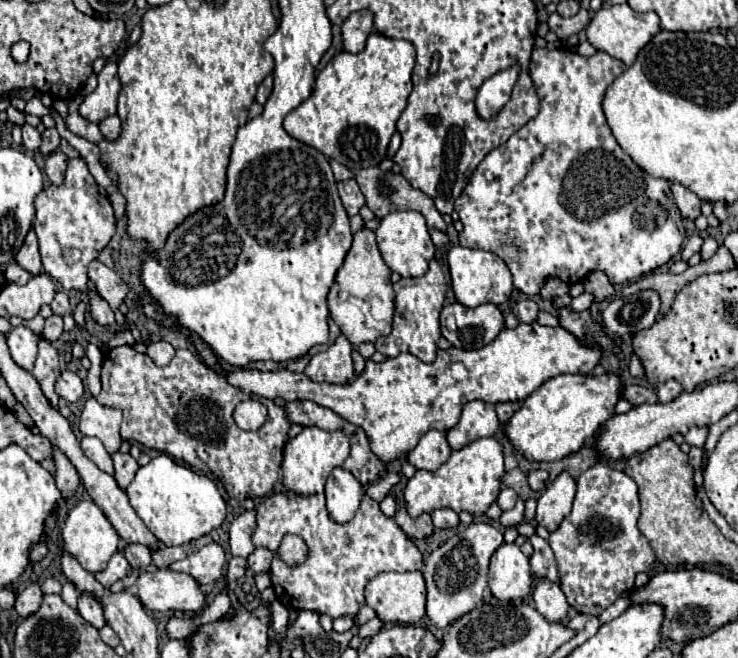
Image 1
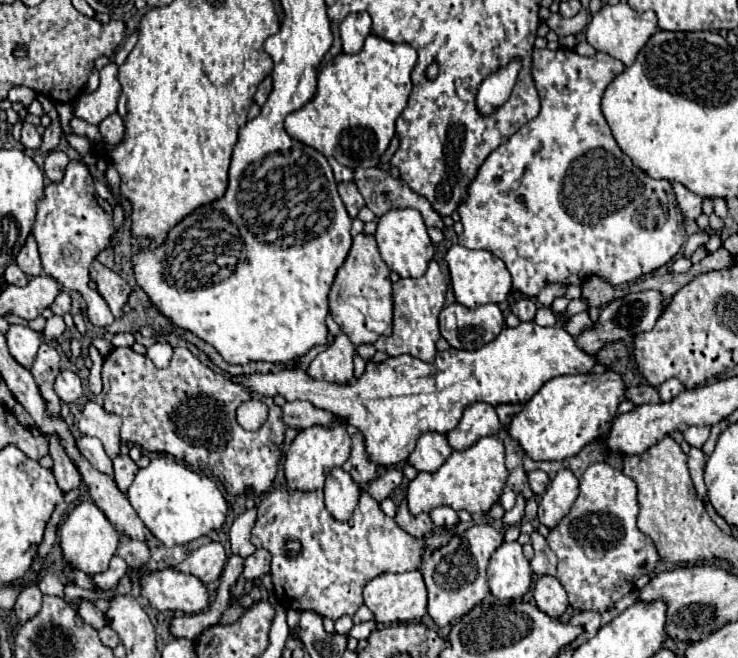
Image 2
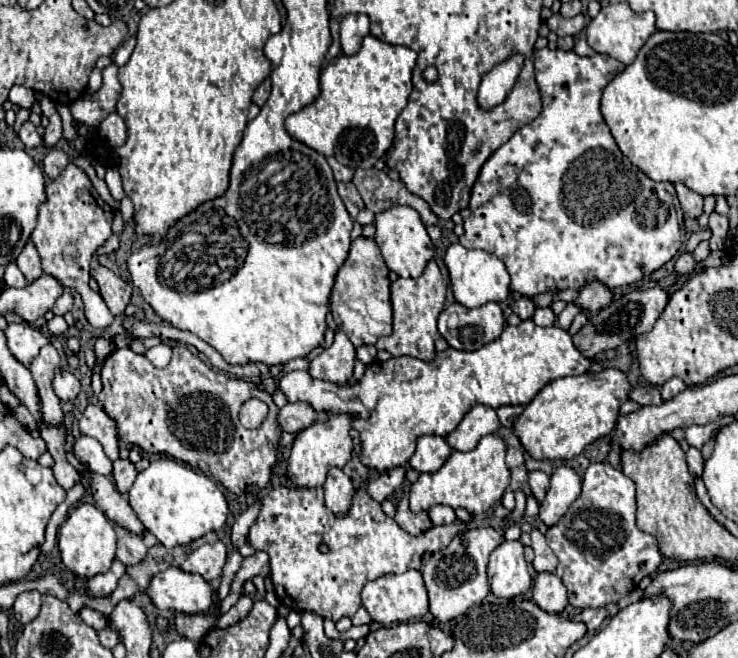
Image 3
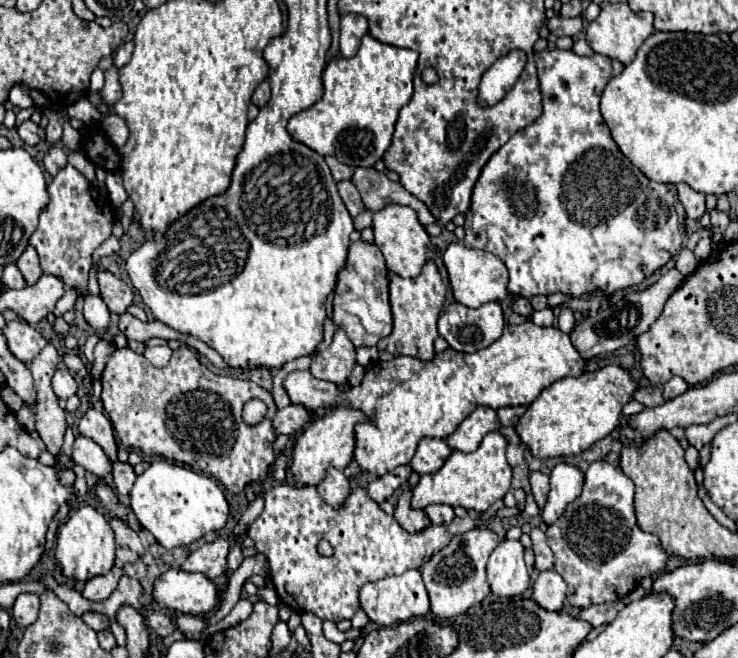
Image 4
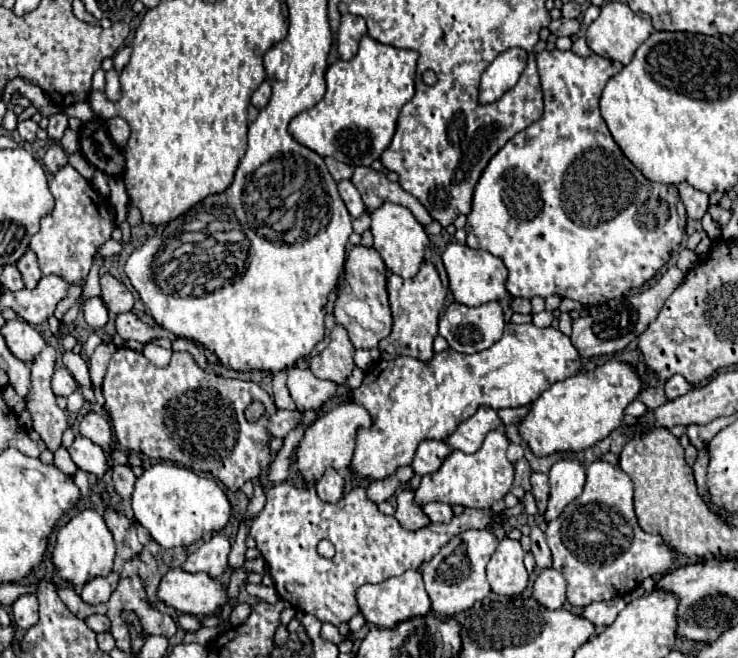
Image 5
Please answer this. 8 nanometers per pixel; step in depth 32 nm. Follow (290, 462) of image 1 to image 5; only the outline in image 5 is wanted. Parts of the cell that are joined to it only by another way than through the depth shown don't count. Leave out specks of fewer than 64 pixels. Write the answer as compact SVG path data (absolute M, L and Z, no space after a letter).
M352 402L338 404L328 414L320 416L316 422L312 422L306 428L300 444L296 446L294 466L298 476L302 476L304 482L316 482L328 466L334 466L336 470L346 470L352 458L352 450L356 446L356 428L370 426L370 424L372 424L372 418L368 416L368 412Z

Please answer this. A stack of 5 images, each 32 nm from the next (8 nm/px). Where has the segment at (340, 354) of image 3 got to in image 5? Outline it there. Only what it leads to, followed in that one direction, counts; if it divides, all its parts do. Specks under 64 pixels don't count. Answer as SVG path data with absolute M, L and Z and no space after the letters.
M334 326L326 350L310 358L310 370L316 378L344 384L354 370L354 346L342 326Z

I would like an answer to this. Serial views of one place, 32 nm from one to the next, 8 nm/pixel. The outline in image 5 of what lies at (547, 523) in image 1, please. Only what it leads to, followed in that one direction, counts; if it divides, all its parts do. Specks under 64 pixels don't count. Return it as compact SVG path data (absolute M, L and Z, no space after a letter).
M560 460L550 470L550 500L544 512L544 520L556 520L562 510L580 496L586 482L586 470L576 460Z

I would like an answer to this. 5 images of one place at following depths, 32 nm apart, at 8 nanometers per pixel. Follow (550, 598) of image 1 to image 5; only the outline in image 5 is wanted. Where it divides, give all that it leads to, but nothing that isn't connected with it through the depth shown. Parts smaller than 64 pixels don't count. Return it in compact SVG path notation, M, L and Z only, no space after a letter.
M554 568L542 570L534 582L532 594L544 608L558 610L566 602L566 580Z

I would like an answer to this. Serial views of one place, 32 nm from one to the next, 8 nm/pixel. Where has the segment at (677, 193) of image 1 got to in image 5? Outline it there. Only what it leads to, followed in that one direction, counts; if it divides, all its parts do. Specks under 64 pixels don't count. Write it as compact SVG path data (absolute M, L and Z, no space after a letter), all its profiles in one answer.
M686 182L678 184L678 192L680 192L680 200L682 200L684 206L686 206L688 218L700 220L700 218L708 212L708 194L704 194L704 192L692 188L692 186L686 184Z

